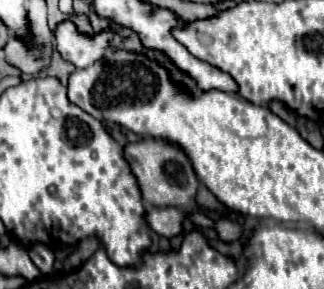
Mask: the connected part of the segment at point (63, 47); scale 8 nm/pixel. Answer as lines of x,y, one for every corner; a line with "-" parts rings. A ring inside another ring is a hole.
62,22
56,28
56,46
62,58
72,62
76,68
92,66
108,50
108,42
114,34
110,30
96,34
94,38
80,34
74,22

